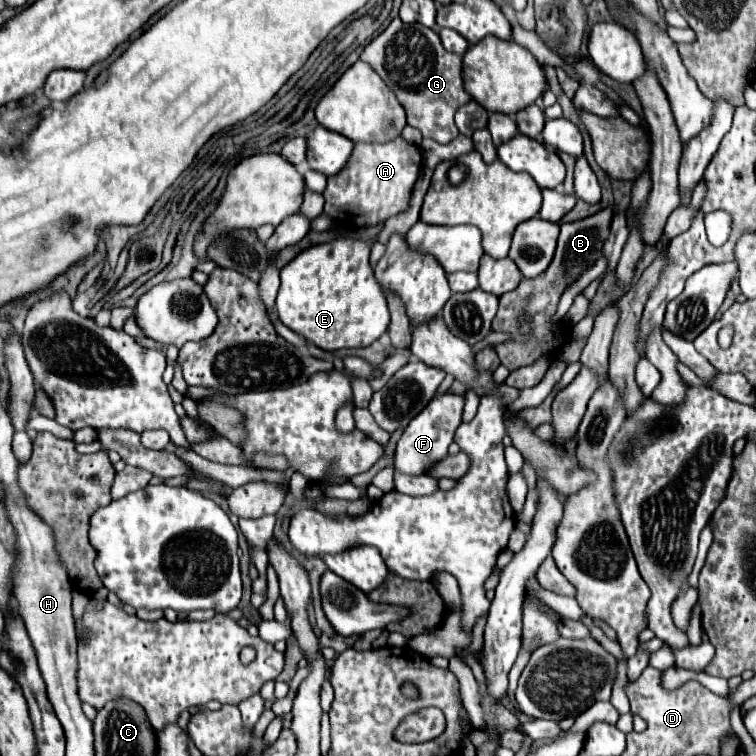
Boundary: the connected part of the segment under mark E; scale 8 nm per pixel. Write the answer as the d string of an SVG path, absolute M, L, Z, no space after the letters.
M336 239L330 243L304 249L304 253L296 255L280 271L280 279L282 283L276 297L276 311L280 321L288 329L304 335L308 341L312 341L320 349L338 351L338 349L368 347L390 325L390 311L386 305L386 297L370 267L370 243L354 241L354 239Z

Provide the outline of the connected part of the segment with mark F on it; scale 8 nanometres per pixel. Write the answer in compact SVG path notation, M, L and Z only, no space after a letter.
M444 393L442 397L432 399L404 429L402 437L398 439L396 445L396 455L394 455L394 469L404 473L404 475L424 475L428 473L440 459L448 455L448 445L454 441L454 431L462 423L462 407L464 407L464 397L462 395L450 395Z

